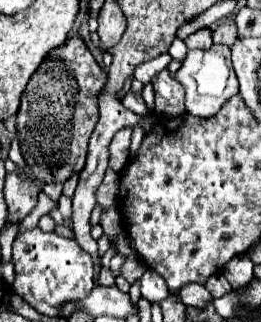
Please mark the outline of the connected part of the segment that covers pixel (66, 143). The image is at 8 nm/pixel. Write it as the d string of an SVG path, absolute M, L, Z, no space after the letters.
M70 37L58 49L52 49L30 77L16 113L16 127L26 165L40 183L64 183L72 173L82 171L88 155L88 139L98 123L98 95L104 85L106 71L96 63L82 37Z

